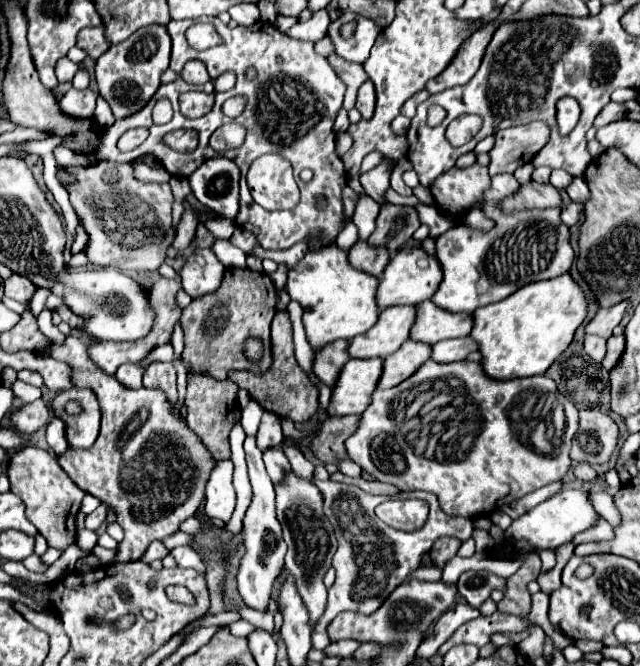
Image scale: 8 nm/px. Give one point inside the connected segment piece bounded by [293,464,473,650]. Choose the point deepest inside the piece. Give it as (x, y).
(372, 558)

